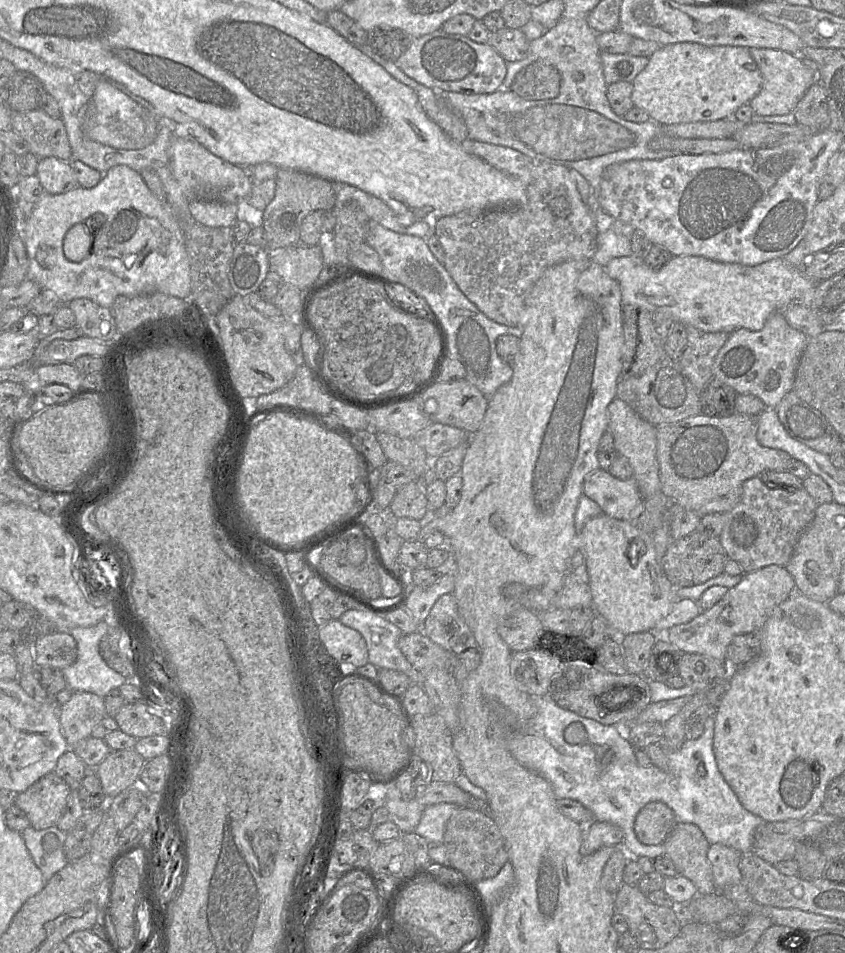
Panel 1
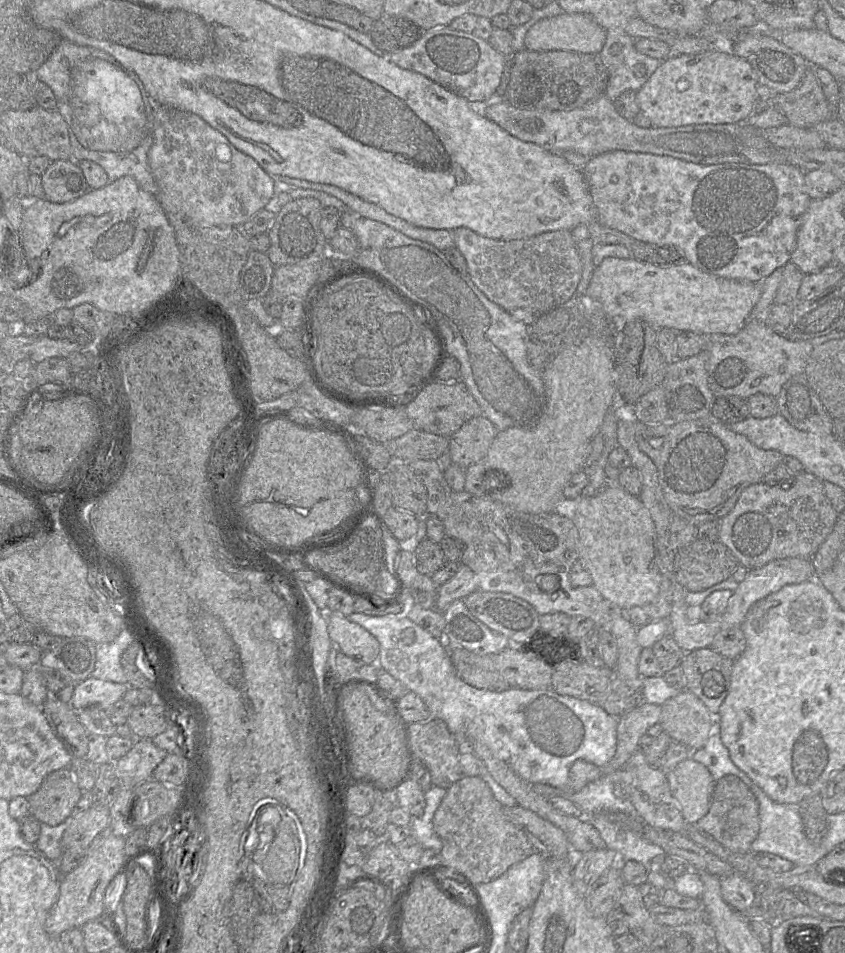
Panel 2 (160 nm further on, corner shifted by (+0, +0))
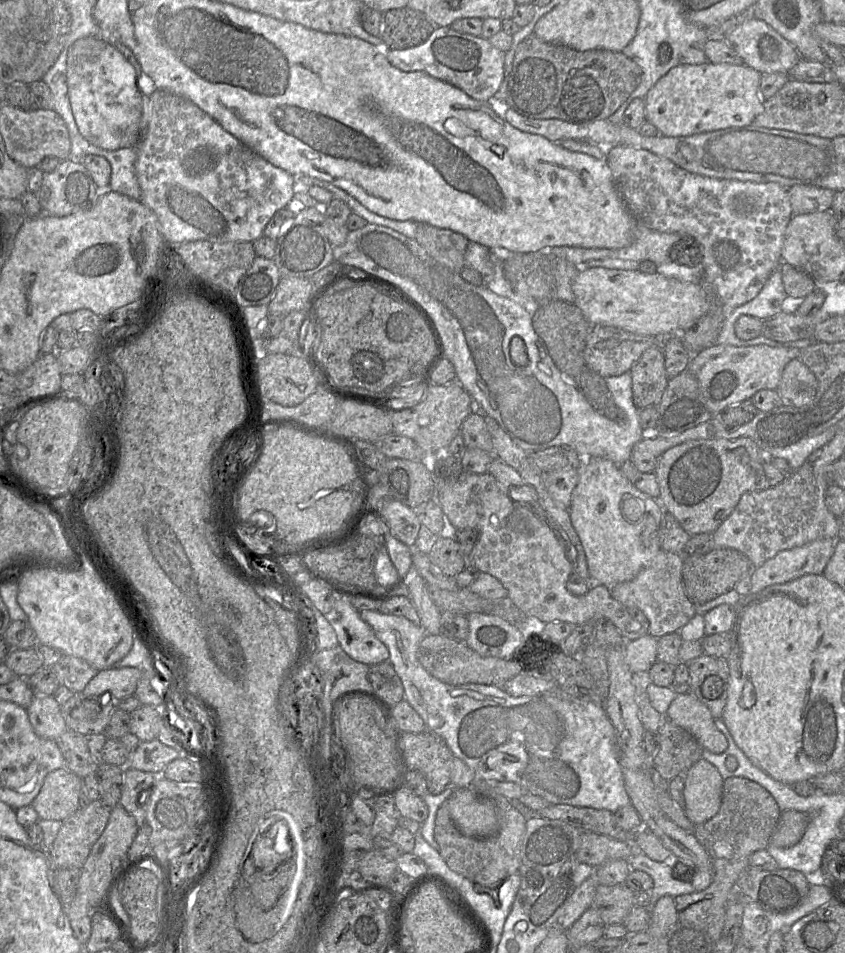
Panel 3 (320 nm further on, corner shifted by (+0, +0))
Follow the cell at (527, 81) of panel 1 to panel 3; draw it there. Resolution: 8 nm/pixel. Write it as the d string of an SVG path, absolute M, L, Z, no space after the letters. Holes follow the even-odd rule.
M534 33L517 47L509 76L506 102L519 114L573 123L606 120L629 98L641 81L642 70L622 52L577 51L540 40Z

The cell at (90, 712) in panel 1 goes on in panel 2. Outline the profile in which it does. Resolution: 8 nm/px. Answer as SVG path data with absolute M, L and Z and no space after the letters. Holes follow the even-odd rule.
M89 677L74 685L69 705L74 710L87 706L99 706L108 712L118 700L123 698L128 688L127 684Z

